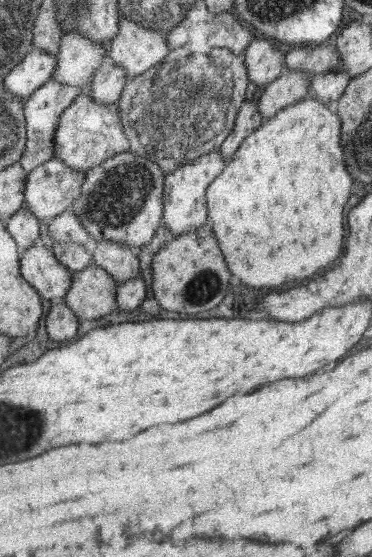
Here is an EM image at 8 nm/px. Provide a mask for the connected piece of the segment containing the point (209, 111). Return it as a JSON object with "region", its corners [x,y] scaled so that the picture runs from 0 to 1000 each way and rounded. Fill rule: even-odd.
{"region":[[[481,84],[433,115],[347,147],[320,181],[352,268],[398,280],[449,309],[476,307],[524,285],[586,271],[632,232],[672,153],[661,101],[621,99],[605,84],[578,92],[513,92]]]}

